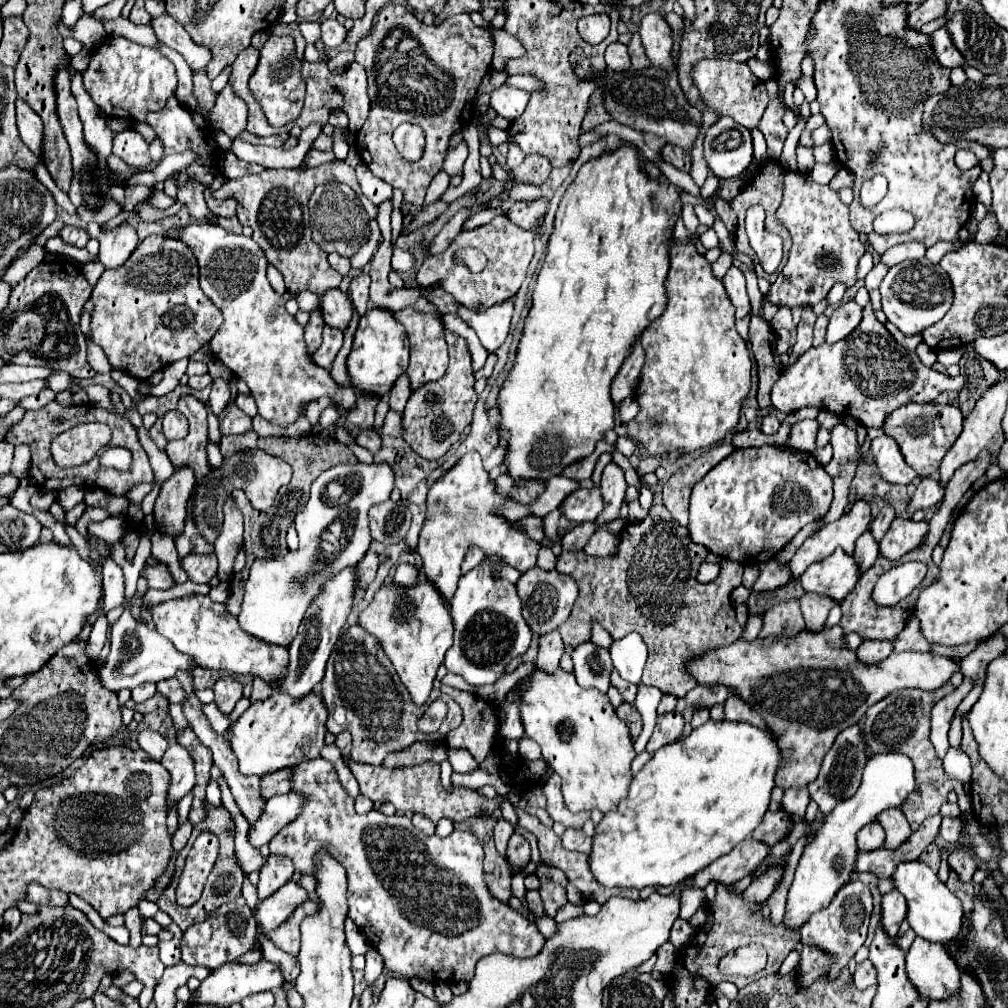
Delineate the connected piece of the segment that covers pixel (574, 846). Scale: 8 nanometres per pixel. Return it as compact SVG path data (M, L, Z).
M569 828L569 830L565 830L565 834L561 836L561 840L563 840L563 846L567 850L577 850L577 852L585 852L585 854L591 852L593 840L587 838L581 830L571 830Z

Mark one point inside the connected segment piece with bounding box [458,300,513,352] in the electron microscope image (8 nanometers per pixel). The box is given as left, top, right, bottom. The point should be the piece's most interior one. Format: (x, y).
(492, 326)

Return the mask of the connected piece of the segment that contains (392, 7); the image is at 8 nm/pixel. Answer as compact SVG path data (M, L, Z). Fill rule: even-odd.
M387 4L377 14L371 32L357 42L355 60L363 64L363 68L367 70L369 98L371 98L369 118L365 120L363 128L357 132L357 152L377 178L403 190L403 202L409 202L413 206L423 204L429 182L435 178L439 170L443 170L443 160L449 150L449 138L455 132L463 130L463 126L467 124L467 120L463 118L467 118L467 112L473 108L477 86L491 66L491 54L493 54L491 34L485 32L485 28L475 26L467 14L451 16L441 24L423 24L403 4ZM407 120L419 124L427 136L425 154L419 162L403 160L397 154L391 140L393 130Z

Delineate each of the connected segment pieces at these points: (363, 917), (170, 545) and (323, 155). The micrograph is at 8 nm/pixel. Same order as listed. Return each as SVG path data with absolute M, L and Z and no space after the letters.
M317 758L317 760L307 760L303 764L297 764L295 766L295 772L293 772L293 790L297 792L303 792L305 796L309 796L307 800L307 806L301 810L301 814L291 822L287 824L279 836L275 836L271 842L269 842L269 848L271 852L277 852L279 850L279 856L287 856L293 860L293 866L297 872L301 874L315 874L317 872L317 852L323 850L327 854L331 854L333 860L337 860L345 870L347 870L347 904L349 904L349 918L363 930L363 934L369 938L371 946L377 948L377 952L383 956L385 960L385 968L389 972L393 972L395 976L403 976L407 980L411 978L427 978L429 982L433 982L439 972L441 972L441 980L445 982L469 982L473 978L473 972L475 972L475 964L479 958L487 956L487 954L493 954L493 952L501 952L501 954L511 954L511 956L517 956L517 958L533 958L537 956L541 950L543 950L543 944L545 944L545 936L537 930L537 926L533 922L529 922L521 912L513 910L509 904L501 904L499 900L495 900L495 896L491 896L485 880L483 880L483 846L481 842L477 840L475 834L467 832L467 830L453 830L447 838L439 838L439 836L427 836L423 832L419 832L409 818L401 816L401 814L395 814L395 816L385 816L381 814L379 810L371 810L369 814L363 814L359 816L355 812L355 806L353 806L353 798L345 792L345 788L341 786L339 778L337 778L337 772L333 768L331 762L323 760L323 758Z
M156 528L151 538L151 553L160 561L166 563L176 584L183 584L189 580L186 572L182 569L174 541L169 536L159 534Z
M311 148L305 154L303 166L319 166L319 164L325 164L325 162L331 162L331 160L335 160L335 154L333 152L321 152L317 148Z

